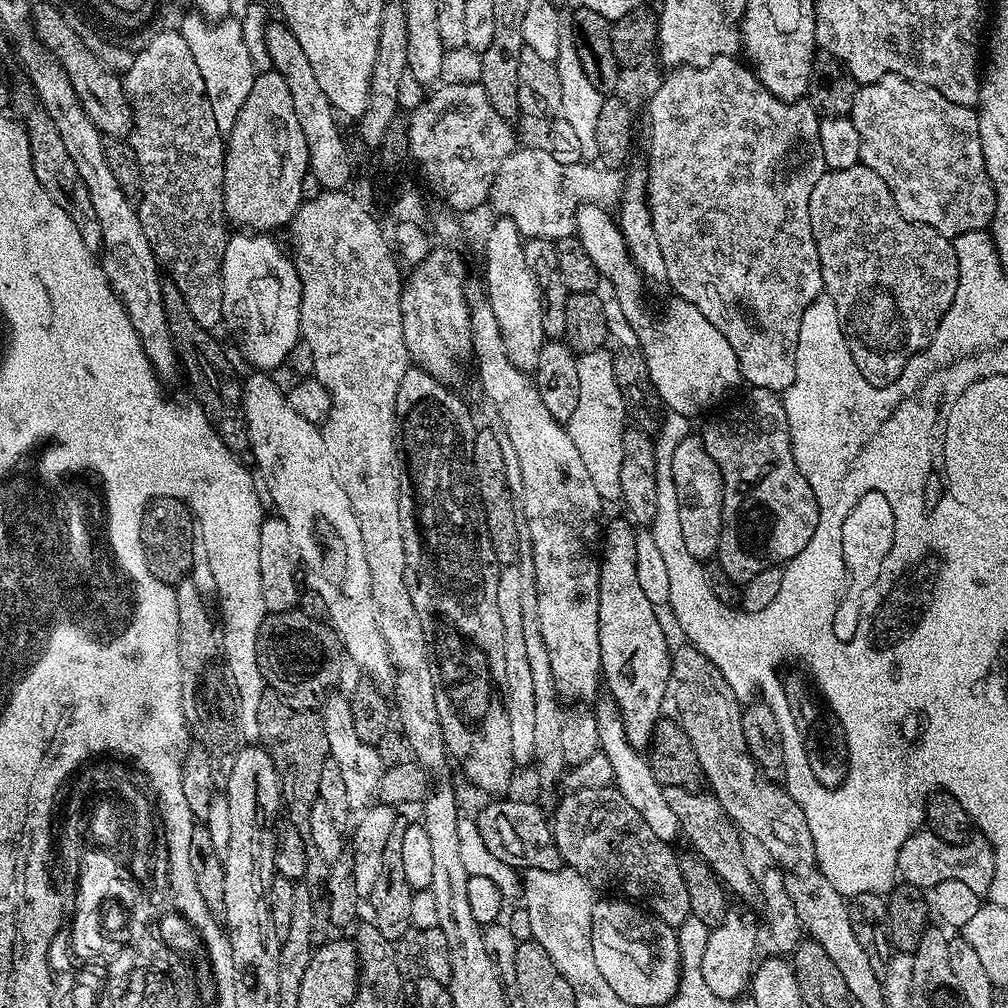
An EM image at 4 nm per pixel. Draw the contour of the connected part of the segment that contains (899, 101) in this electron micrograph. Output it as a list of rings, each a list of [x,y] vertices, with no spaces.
[[[883,76],[878,82],[870,82],[857,91],[850,118],[862,142],[860,163],[886,182],[898,210],[906,219],[930,226],[949,238],[967,232],[982,232],[991,225],[996,195],[982,154],[978,115],[973,109],[958,106],[958,102],[950,102],[950,98],[938,94],[938,90],[915,84],[912,80]]]

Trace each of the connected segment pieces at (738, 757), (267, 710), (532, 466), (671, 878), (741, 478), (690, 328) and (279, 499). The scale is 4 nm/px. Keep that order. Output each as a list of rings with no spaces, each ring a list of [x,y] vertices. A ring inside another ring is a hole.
[[[684,642],[681,645],[680,649],[672,652],[675,715],[697,752],[707,787],[718,798],[732,823],[749,841],[757,840],[777,860],[773,860],[777,865],[811,865],[816,851],[806,814],[802,814],[802,806],[798,806],[787,787],[771,784],[760,773],[763,771],[748,753],[741,701],[732,693],[732,687],[722,678],[720,671],[705,658],[703,652],[696,649],[695,644]]]
[[[265,687],[262,698],[258,698],[258,714],[256,721],[260,727],[258,737],[259,743],[270,754],[270,758],[274,762],[274,766],[280,775],[280,790],[283,793],[282,804],[286,809],[287,815],[298,826],[298,834],[302,834],[302,842],[306,846],[306,874],[303,883],[308,885],[310,890],[310,902],[312,908],[320,908],[320,900],[325,900],[328,896],[328,870],[329,861],[324,860],[314,846],[314,838],[310,838],[310,810],[314,806],[314,802],[320,796],[321,784],[325,781],[322,776],[322,764],[329,757],[328,739],[326,738],[326,726],[324,725],[324,717],[319,711],[309,710],[306,708],[295,708],[283,696],[279,696],[273,688]]]
[[[480,298],[475,304],[476,301],[470,308],[470,336],[472,335],[472,350],[476,354],[476,370],[480,374],[481,390],[492,399],[492,404],[496,407],[496,416],[500,419],[497,421],[510,434],[510,443],[518,454],[518,467],[522,470],[522,494],[518,500],[522,505],[522,519],[526,526],[530,526],[532,573],[538,592],[538,626],[542,628],[542,642],[549,651],[556,695],[565,701],[591,701],[602,688],[598,642],[600,562],[596,549],[602,536],[602,501],[598,491],[594,490],[593,479],[586,471],[586,465],[578,454],[578,446],[574,446],[567,427],[555,420],[550,410],[546,410],[542,398],[538,398],[533,377],[510,362],[506,346],[502,342],[502,330],[498,330],[498,318],[494,318],[494,310],[490,310],[487,299]]]
[[[614,786],[580,788],[577,792],[562,797],[556,813],[551,813],[550,823],[561,861],[578,874],[582,874],[582,878],[586,878],[593,889],[613,888],[616,891],[613,893],[623,893],[629,901],[647,906],[659,920],[674,929],[679,929],[692,915],[690,894],[686,894],[686,882],[682,878],[677,853],[672,853],[673,845],[657,838],[650,831],[650,826],[642,822],[642,814],[638,814],[638,810],[634,810],[634,806],[630,806],[630,802],[626,802],[626,798],[622,798],[622,794]]]
[[[749,387],[747,391],[733,408],[725,407],[721,416],[708,418],[713,420],[705,419],[704,432],[702,431],[706,454],[714,458],[724,483],[718,563],[738,586],[747,584],[750,578],[754,578],[754,574],[762,574],[762,570],[783,565],[802,554],[802,550],[806,550],[806,542],[810,542],[810,538],[814,538],[814,530],[818,530],[820,513],[814,490],[810,490],[810,482],[806,482],[802,470],[798,470],[794,462],[790,422],[786,422],[781,393],[754,387]]]
[[[599,204],[580,205],[576,210],[574,235],[582,242],[586,254],[590,254],[590,262],[598,266],[601,277],[607,283],[608,280],[612,283],[616,304],[636,335],[635,343],[646,358],[650,382],[654,382],[654,390],[658,390],[661,405],[668,412],[677,412],[689,418],[711,413],[715,404],[723,405],[723,400],[742,384],[734,346],[722,338],[722,333],[714,326],[714,322],[710,322],[710,318],[706,318],[698,306],[685,300],[672,298],[664,308],[664,316],[657,320],[648,313],[648,308],[644,305],[646,281],[639,266],[628,253],[619,223],[613,217],[611,220],[604,211]]]
[[[256,370],[251,374],[242,384],[250,456],[256,459],[259,475],[270,490],[275,515],[290,526],[303,571],[308,571],[307,587],[322,594],[328,620],[353,662],[372,676],[384,676],[387,672],[389,675],[393,666],[376,621],[370,569],[366,567],[366,550],[362,550],[362,530],[358,530],[350,498],[346,498],[346,490],[342,490],[332,468],[324,433],[290,406],[287,395],[267,371]]]

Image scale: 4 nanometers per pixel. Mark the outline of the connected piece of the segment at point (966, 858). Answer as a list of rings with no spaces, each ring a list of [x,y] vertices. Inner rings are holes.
[[[917,830],[898,850],[896,870],[899,879],[906,884],[913,884],[922,889],[930,889],[938,886],[938,882],[953,880],[954,882],[966,882],[970,890],[984,897],[984,888],[988,887],[989,873],[992,864],[989,853],[983,846],[971,846],[962,848],[959,844],[947,844],[938,838],[938,834],[927,830]]]

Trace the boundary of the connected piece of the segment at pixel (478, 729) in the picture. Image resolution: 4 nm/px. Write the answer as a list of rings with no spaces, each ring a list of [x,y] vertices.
[[[410,366],[406,374],[402,374],[402,382],[398,386],[398,398],[396,399],[396,468],[400,471],[400,497],[398,498],[398,522],[402,522],[402,546],[406,550],[406,582],[410,590],[410,598],[414,606],[420,612],[421,617],[429,625],[436,624],[436,636],[434,632],[434,681],[436,689],[436,709],[440,723],[440,732],[444,736],[444,747],[448,755],[464,771],[464,776],[476,788],[489,792],[489,797],[500,798],[512,784],[512,771],[517,771],[518,765],[514,762],[510,750],[510,718],[504,709],[503,699],[498,698],[504,687],[506,678],[506,658],[502,654],[504,639],[502,638],[502,618],[498,615],[498,578],[500,577],[501,565],[496,563],[494,546],[490,542],[488,527],[484,521],[484,506],[480,503],[480,493],[476,491],[476,481],[472,471],[472,457],[470,449],[474,446],[474,427],[472,428],[472,416],[468,408],[448,389],[445,381],[434,378],[425,368]]]

